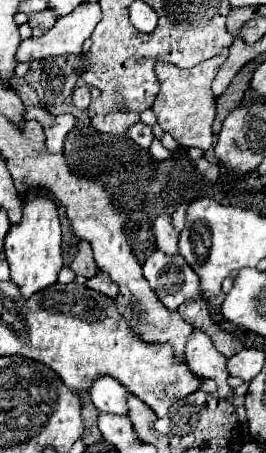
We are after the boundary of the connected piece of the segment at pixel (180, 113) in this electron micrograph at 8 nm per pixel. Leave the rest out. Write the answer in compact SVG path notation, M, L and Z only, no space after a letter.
M223 50L221 54L213 56L211 60L201 62L199 66L191 70L183 70L177 66L171 66L169 62L157 62L155 64L155 76L161 84L161 90L151 106L151 110L157 116L157 122L165 132L169 132L179 146L185 148L201 148L209 150L213 146L213 134L211 124L215 118L215 94L211 90L211 82L219 70L219 66L225 62L229 50Z

